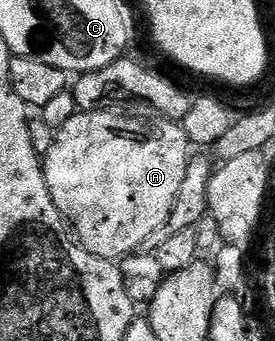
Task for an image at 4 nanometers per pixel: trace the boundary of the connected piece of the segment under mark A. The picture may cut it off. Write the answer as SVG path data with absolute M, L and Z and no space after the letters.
M89 110L87 112L77 112L72 118L66 120L59 129L55 131L52 146L43 155L44 179L50 188L50 196L58 208L60 215L74 231L75 237L81 246L84 246L94 256L107 258L109 260L119 260L128 254L137 253L143 247L144 242L154 232L158 232L170 220L170 212L178 200L178 188L182 184L182 179L186 177L186 168L190 157L190 143L183 125L179 121L169 120L159 116L148 118L131 118L128 112L113 112L111 110Z

